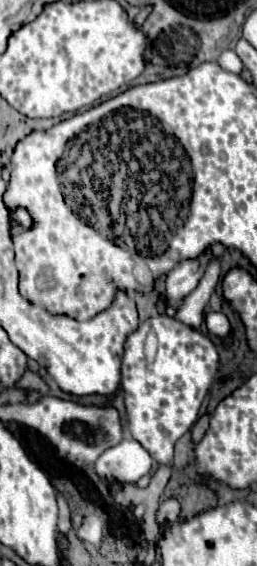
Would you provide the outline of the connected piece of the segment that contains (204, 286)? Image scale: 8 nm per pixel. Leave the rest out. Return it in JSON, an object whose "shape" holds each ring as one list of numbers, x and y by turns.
{"shape":[[213,259,207,265,207,269,205,269,199,285,195,287,195,291,191,291,183,299,183,303,179,305,175,317,179,321,183,321,185,325,191,325,191,327,197,329,201,325,201,321,203,321,203,309,205,309,217,281,219,281,219,259]]}

